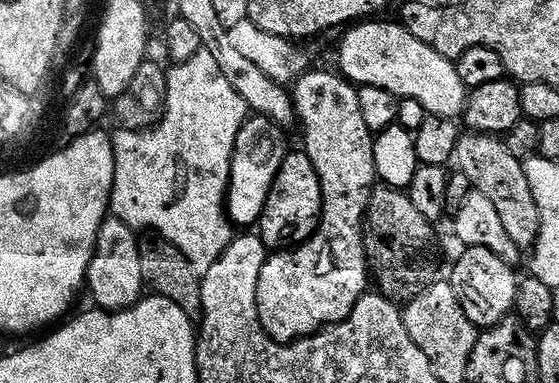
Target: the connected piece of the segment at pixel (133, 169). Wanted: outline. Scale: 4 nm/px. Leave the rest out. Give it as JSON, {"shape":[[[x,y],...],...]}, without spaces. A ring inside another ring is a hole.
{"shape":[[[205,48],[191,54],[187,62],[173,64],[164,73],[163,107],[157,122],[141,131],[121,128],[112,133],[113,188],[109,192],[112,215],[125,224],[129,220],[149,220],[149,230],[172,242],[194,268],[208,268],[235,235],[226,213],[226,188],[233,143],[248,114],[247,104],[223,78],[218,63]]]}

